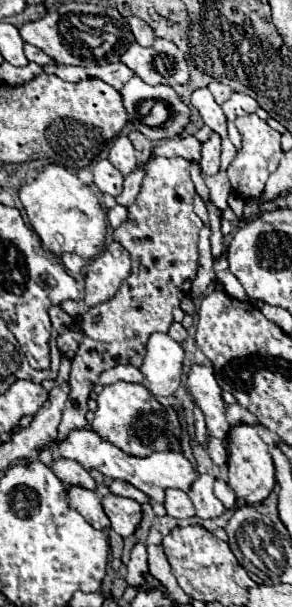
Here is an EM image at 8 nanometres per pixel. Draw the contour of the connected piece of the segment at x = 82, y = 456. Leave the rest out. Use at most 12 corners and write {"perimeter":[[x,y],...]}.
{"perimeter":[[92,428],[50,442],[88,472],[130,482],[152,502],[186,492],[196,470],[180,452],[146,458]]}

